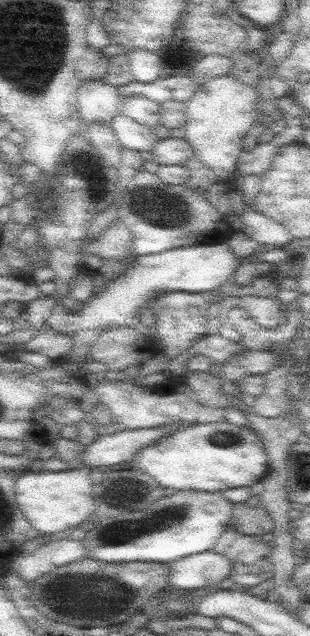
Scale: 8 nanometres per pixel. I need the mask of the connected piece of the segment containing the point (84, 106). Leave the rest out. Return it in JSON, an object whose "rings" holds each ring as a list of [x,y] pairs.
{"rings":[[[92,79],[78,87],[77,100],[83,126],[112,124],[112,120],[121,113],[122,101],[118,90],[106,79]]]}

